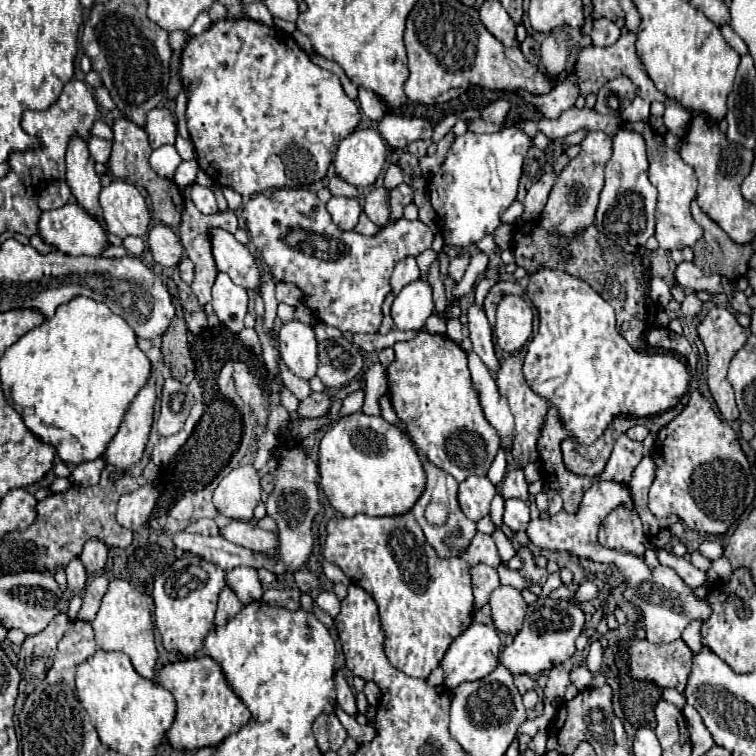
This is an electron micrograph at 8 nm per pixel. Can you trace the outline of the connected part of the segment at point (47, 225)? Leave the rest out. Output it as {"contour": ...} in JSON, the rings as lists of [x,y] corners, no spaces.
{"contour":[[[67,202],[65,206],[57,210],[45,210],[39,216],[37,222],[39,236],[45,244],[55,246],[59,252],[69,254],[69,256],[81,256],[81,254],[93,254],[101,256],[101,252],[109,246],[107,232],[99,220],[95,220],[85,208],[81,208],[77,202]]]}

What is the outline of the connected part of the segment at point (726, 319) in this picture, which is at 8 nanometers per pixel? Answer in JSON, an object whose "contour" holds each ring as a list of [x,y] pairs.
{"contour":[[[711,308],[707,318],[699,324],[697,328],[699,332],[699,338],[703,340],[705,344],[705,350],[707,350],[707,358],[709,358],[709,366],[707,366],[707,384],[709,384],[709,390],[713,394],[713,400],[719,408],[719,412],[723,414],[725,420],[733,422],[739,418],[739,410],[737,410],[737,404],[735,404],[735,396],[733,396],[733,388],[731,384],[727,382],[727,368],[729,368],[729,362],[733,360],[733,356],[741,350],[741,346],[747,342],[747,328],[739,326],[737,318],[727,310],[727,308]]]}

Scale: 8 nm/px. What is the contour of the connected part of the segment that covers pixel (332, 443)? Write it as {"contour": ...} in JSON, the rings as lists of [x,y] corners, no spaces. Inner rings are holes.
{"contour":[[[355,412],[335,422],[319,444],[321,490],[343,516],[399,516],[411,510],[425,490],[421,458],[411,438],[381,416]]]}

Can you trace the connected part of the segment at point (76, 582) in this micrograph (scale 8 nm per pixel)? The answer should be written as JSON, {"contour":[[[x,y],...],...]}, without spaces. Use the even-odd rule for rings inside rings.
{"contour":[[[79,558],[71,560],[69,566],[65,568],[65,572],[67,572],[69,590],[75,592],[75,594],[81,594],[83,588],[85,588],[85,584],[87,584],[87,574],[85,574],[85,568],[83,568],[81,560],[79,560]]]}

